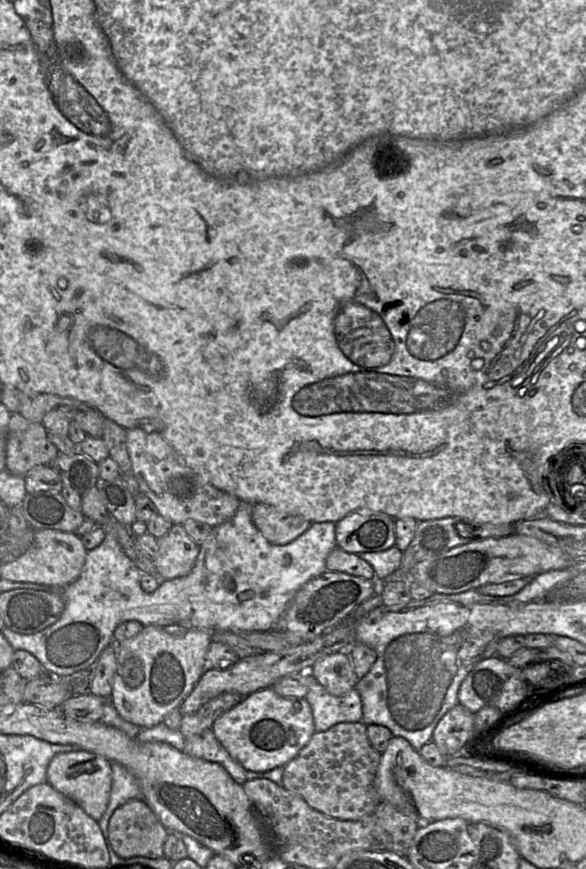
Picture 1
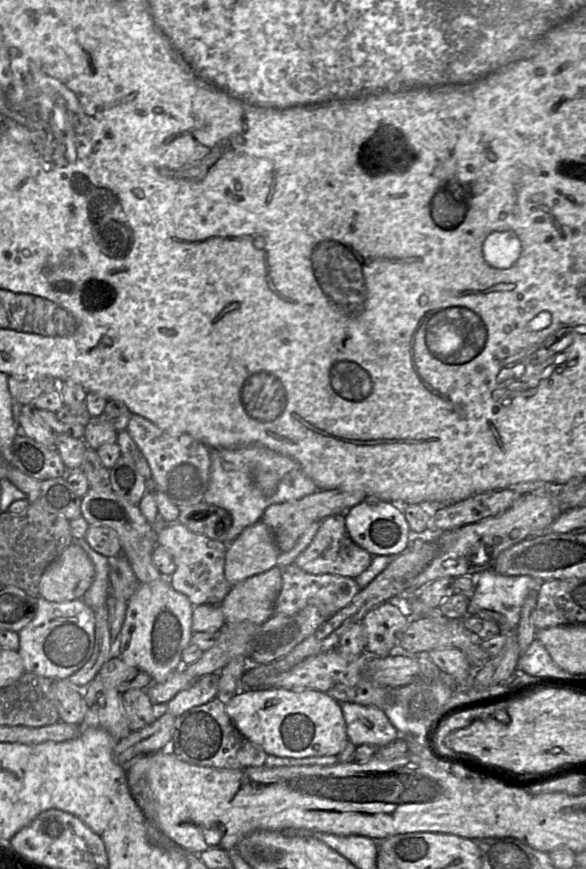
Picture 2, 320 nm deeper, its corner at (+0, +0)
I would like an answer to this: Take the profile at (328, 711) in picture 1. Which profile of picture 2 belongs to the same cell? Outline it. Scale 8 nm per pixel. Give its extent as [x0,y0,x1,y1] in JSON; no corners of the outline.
[340,702,399,746]

